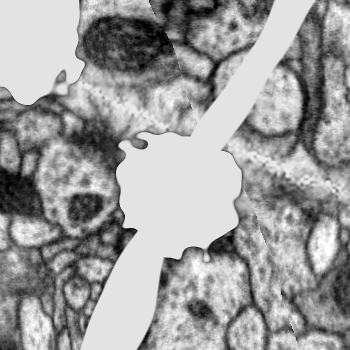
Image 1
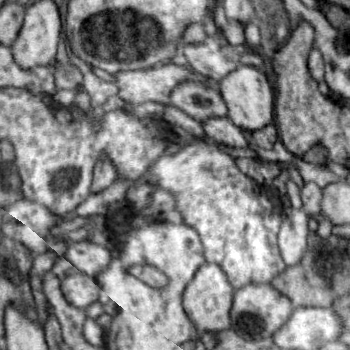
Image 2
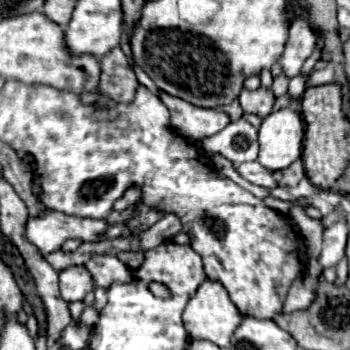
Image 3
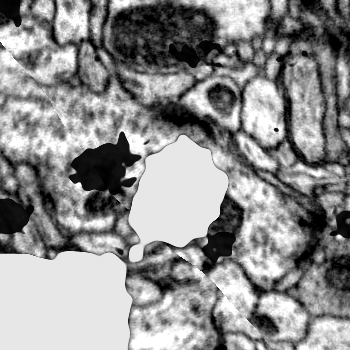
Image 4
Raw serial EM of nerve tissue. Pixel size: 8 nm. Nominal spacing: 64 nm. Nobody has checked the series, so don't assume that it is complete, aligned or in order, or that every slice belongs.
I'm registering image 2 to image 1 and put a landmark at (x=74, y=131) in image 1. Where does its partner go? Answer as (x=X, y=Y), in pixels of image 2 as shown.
(x=46, y=109)

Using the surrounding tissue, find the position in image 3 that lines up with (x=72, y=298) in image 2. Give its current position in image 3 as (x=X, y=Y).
(x=63, y=294)

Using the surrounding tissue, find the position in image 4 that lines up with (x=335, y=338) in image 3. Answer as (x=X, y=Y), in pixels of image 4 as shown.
(x=340, y=302)

